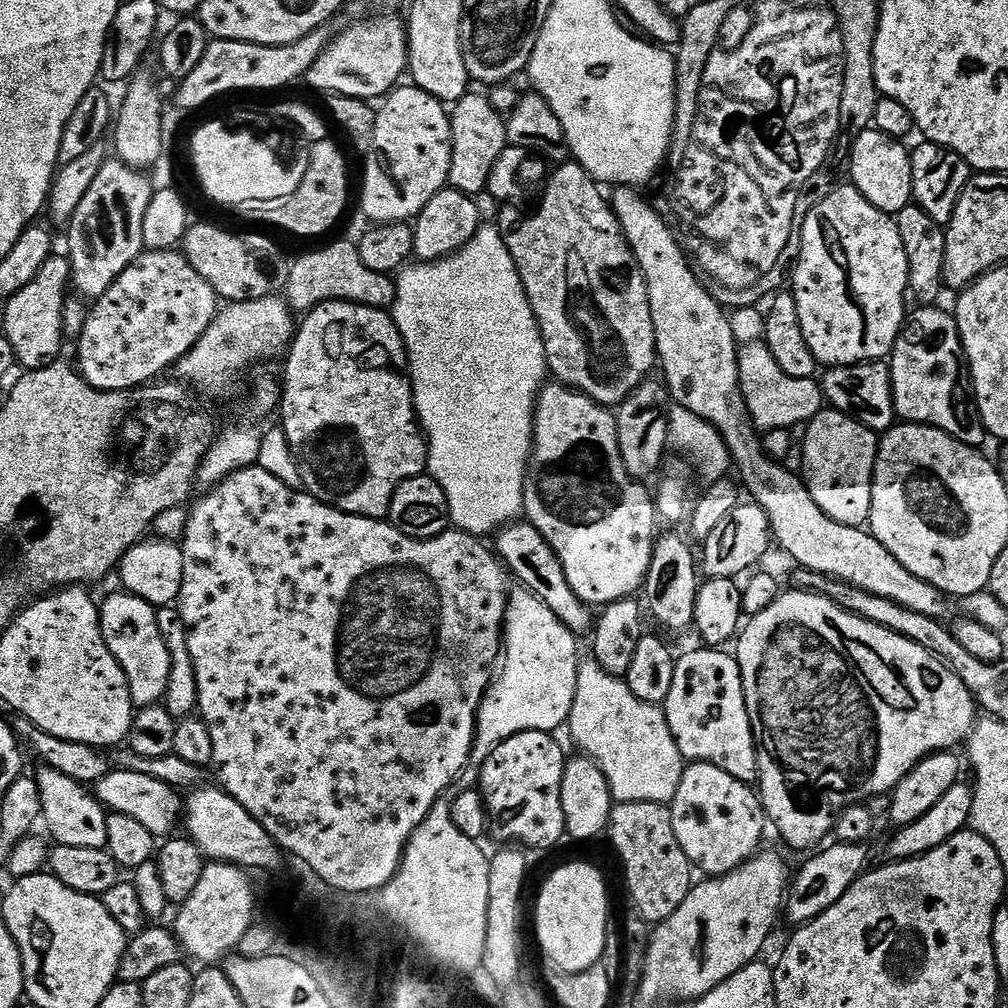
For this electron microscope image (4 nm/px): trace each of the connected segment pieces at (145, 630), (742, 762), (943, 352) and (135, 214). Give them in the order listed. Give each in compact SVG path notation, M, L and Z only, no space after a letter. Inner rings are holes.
M121 595L112 596L105 604L99 605L100 629L106 646L112 651L126 674L133 705L156 706L163 701L170 678L170 654L158 630L156 608L142 597Z
M700 646L697 652L688 652L677 659L674 670L674 686L662 705L664 717L670 726L670 734L685 761L697 764L713 764L726 770L743 784L751 785L760 770L760 757L756 743L756 733L752 731L752 716L746 706L744 683L740 677L740 664L728 650L717 650L712 646Z
M920 306L913 316L911 313L910 323L900 329L896 347L892 350L890 371L896 414L904 422L941 428L958 442L979 449L980 443L986 440L986 433L984 424L980 421L980 409L974 399L964 343L960 341L960 332L955 323L949 322L949 313L947 316L932 308L935 307ZM932 324L940 325L935 328Z
M119 158L105 160L100 167L98 178L94 178L90 190L86 190L86 198L82 198L78 210L73 214L70 221L73 232L68 236L68 248L72 251L70 284L75 291L77 288L81 292L77 292L81 297L98 298L106 294L108 287L145 251L142 222L146 218L146 210L152 201L154 185L144 176L147 175L143 171L134 169L129 164L123 164Z

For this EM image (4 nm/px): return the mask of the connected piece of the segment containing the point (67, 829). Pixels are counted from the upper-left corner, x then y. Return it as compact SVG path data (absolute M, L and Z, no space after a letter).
M47 766L41 769L40 773L35 773L34 779L40 791L42 824L44 820L48 827L47 835L62 846L79 846L81 850L107 849L106 822L109 813L104 805L85 785L79 784L74 778Z

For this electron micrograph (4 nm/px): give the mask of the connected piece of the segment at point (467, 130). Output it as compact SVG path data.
M469 94L455 101L450 112L452 122L452 161L448 184L466 195L476 198L488 187L488 179L505 148L509 147L508 125L502 112L487 95Z

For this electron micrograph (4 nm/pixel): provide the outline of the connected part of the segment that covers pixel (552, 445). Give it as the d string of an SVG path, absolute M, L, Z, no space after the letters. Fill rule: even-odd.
M559 382L545 383L544 387L540 389L540 395L536 401L532 454L528 461L528 475L524 482L523 515L526 517L527 523L534 525L546 538L548 545L558 554L574 594L589 606L616 604L619 600L635 597L637 595L636 591L639 588L641 591L645 587L648 571L652 569L652 553L655 552L658 543L658 535L656 536L658 517L653 497L644 487L645 485L641 481L632 478L622 462L622 454L618 446L618 434L616 433L615 415L605 405L594 403L589 396L585 396L582 392L577 392Z

